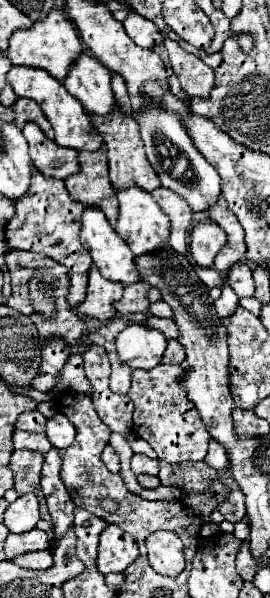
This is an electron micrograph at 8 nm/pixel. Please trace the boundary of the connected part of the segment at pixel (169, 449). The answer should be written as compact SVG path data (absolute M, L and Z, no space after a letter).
M159 363L155 369L135 369L131 375L129 397L135 403L133 411L133 431L143 437L159 455L159 459L169 463L183 461L201 461L207 453L211 435L207 433L195 405L183 393L179 385L179 365L163 365Z

